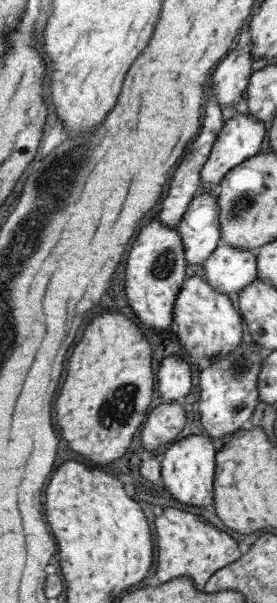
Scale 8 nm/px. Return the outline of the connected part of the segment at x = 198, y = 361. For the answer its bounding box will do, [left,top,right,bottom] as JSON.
[172,276,242,370]

